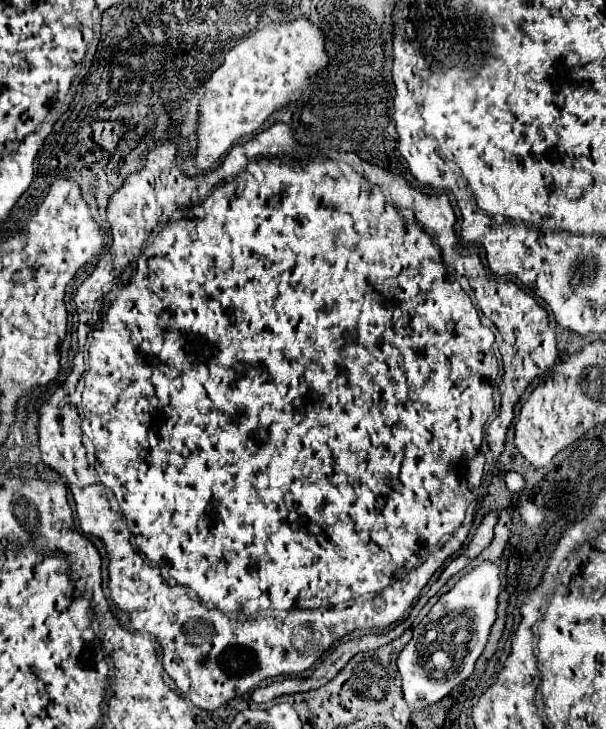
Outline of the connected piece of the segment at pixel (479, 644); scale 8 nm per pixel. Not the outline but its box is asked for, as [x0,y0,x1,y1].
[397,561,499,711]

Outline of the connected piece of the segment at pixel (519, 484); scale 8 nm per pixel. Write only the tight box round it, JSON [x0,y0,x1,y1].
[505,471,525,493]

